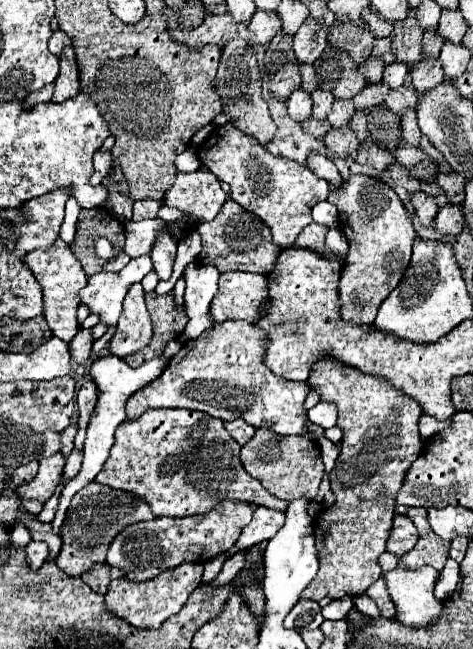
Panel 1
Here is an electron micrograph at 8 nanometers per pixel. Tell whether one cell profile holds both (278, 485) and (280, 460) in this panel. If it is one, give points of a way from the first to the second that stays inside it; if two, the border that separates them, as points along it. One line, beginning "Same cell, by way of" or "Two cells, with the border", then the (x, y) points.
Same cell, by way of (276, 473)

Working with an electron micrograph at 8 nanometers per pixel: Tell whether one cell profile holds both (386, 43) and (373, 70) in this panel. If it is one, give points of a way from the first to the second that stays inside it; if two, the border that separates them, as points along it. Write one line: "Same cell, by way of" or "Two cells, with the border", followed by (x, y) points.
Two cells, with the border (371, 55), (377, 56), (378, 58), (382, 58), (382, 60), (384, 60), (385, 62), (385, 65)

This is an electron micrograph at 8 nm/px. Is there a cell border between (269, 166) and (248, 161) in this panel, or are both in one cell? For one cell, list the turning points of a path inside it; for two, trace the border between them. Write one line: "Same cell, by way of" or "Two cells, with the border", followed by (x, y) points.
Same cell, by way of (260, 160)

